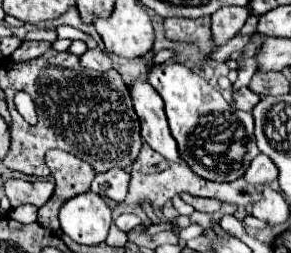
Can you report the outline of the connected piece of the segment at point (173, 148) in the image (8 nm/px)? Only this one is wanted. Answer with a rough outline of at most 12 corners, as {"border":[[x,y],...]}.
{"border":[[147,81],[127,87],[143,141],[181,161],[161,95]]}

